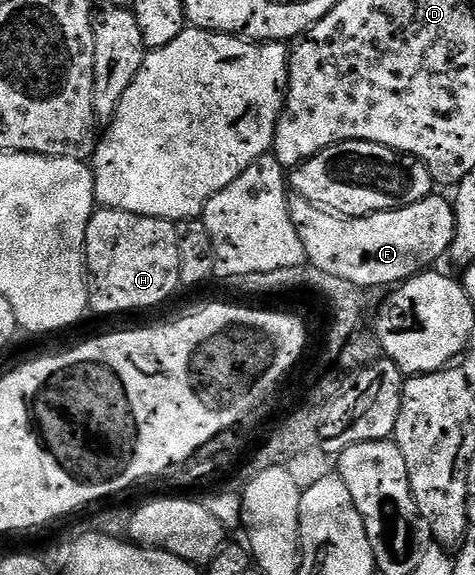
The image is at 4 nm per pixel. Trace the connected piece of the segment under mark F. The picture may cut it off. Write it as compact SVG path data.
M432 195L421 199L412 205L406 205L403 209L390 209L384 213L370 213L367 217L344 217L315 205L304 197L296 196L290 202L293 227L297 227L297 235L301 239L301 247L305 247L307 261L313 267L317 267L328 273L349 282L359 291L372 291L378 285L395 287L400 283L414 277L416 273L426 270L439 256L446 254L453 243L453 231L455 230L455 206L438 195Z

